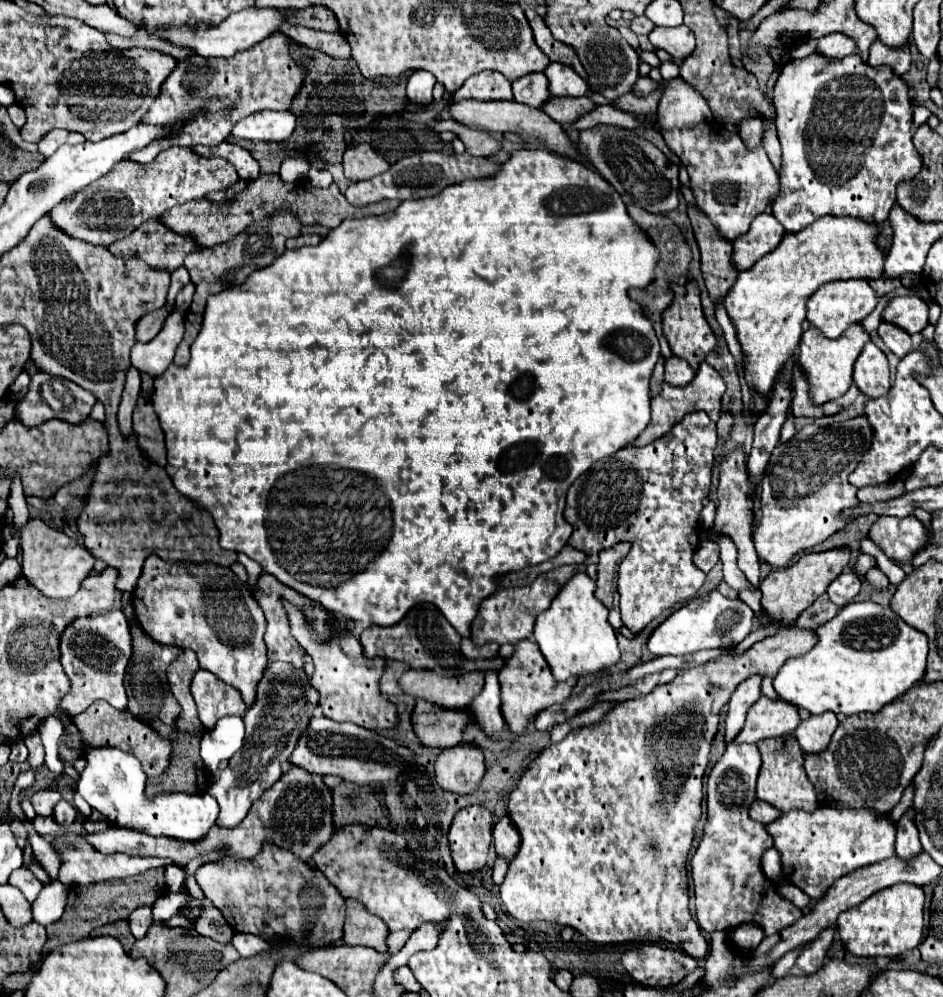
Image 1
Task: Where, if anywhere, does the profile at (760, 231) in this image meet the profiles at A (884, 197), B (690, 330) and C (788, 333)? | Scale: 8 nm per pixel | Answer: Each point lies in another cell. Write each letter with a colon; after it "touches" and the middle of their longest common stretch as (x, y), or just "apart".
A: touches (779, 222)
B: apart
C: touches (763, 255)

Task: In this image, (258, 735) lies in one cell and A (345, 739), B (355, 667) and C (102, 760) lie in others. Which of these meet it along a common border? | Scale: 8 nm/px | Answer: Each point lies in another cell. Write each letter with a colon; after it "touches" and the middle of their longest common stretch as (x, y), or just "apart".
A: touches (301, 735)
B: touches (315, 690)
C: touches (217, 804)

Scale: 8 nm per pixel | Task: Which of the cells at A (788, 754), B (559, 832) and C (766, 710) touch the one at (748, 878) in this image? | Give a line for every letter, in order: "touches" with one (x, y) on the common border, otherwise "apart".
A: touches (759, 769)
B: touches (697, 924)
C: touches (744, 742)

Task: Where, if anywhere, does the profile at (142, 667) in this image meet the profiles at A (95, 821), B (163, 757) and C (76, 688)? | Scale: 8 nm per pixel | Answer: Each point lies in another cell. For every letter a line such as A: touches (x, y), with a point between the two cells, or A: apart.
A: apart
B: touches (148, 724)
C: touches (129, 657)

